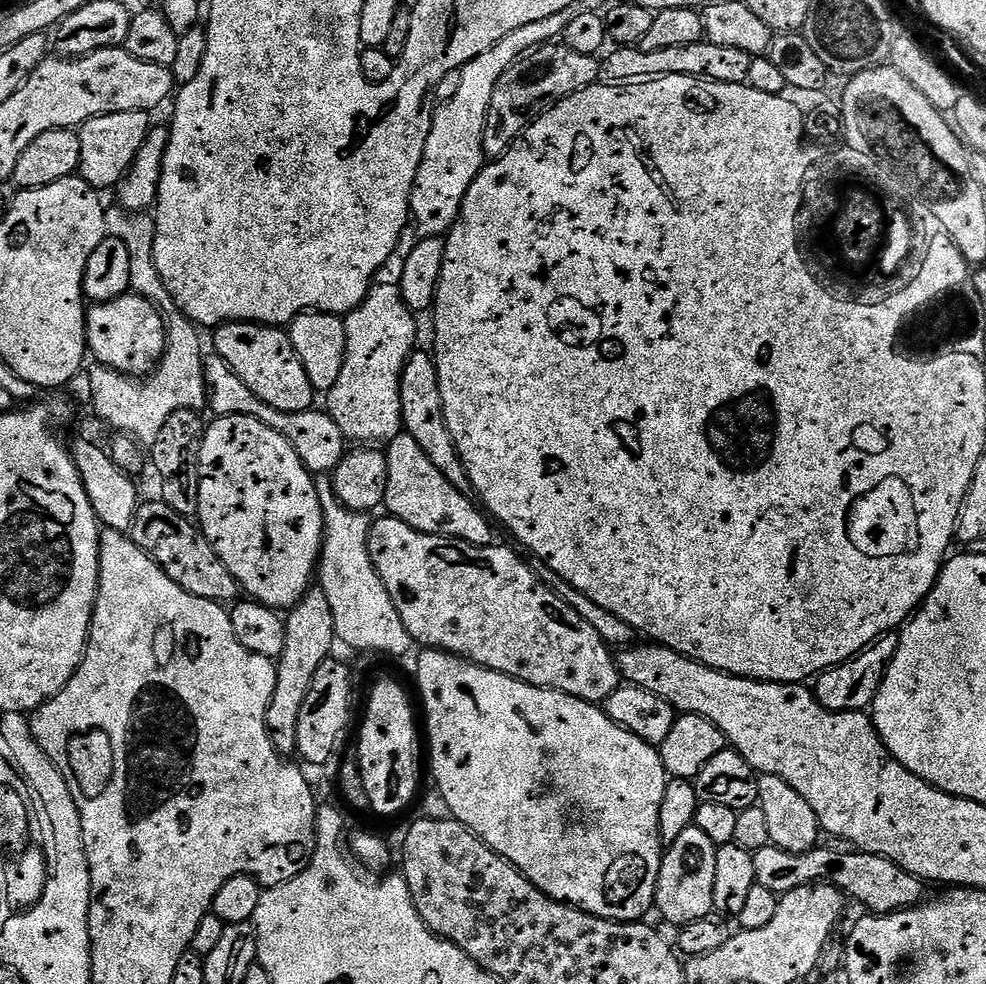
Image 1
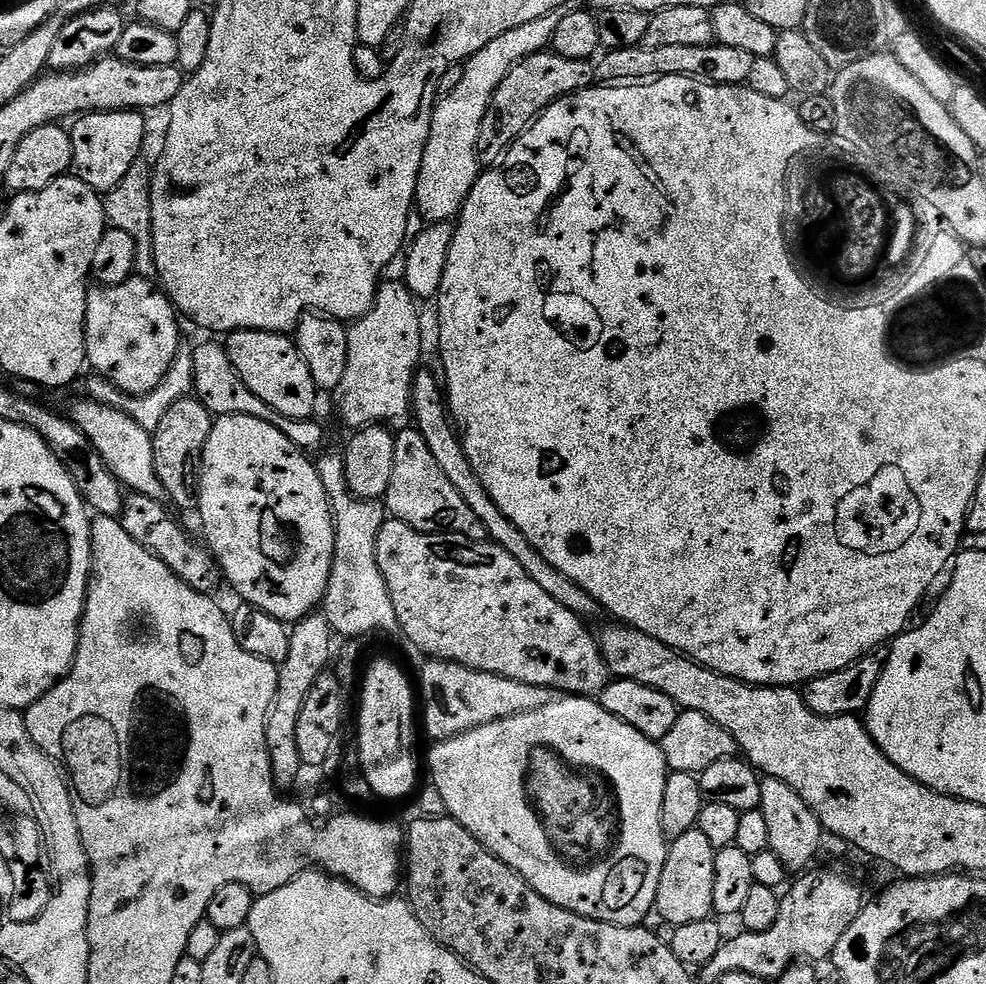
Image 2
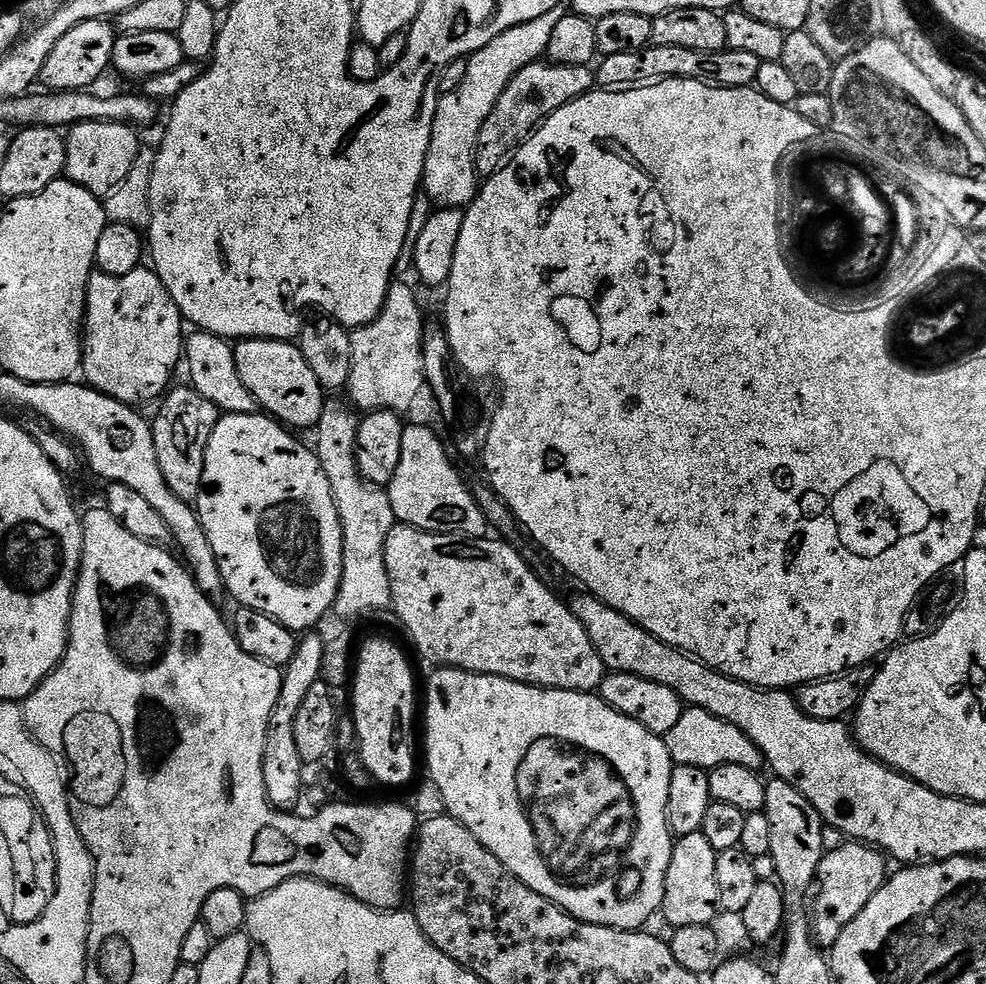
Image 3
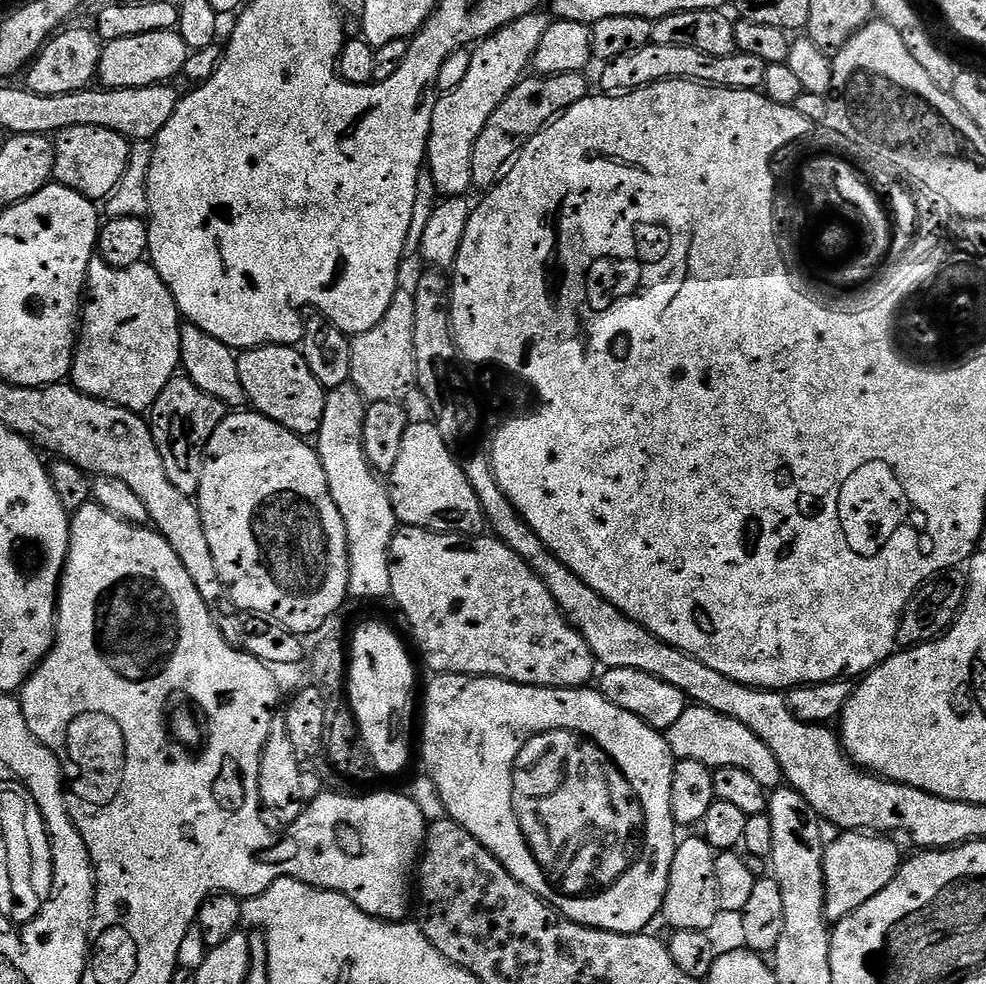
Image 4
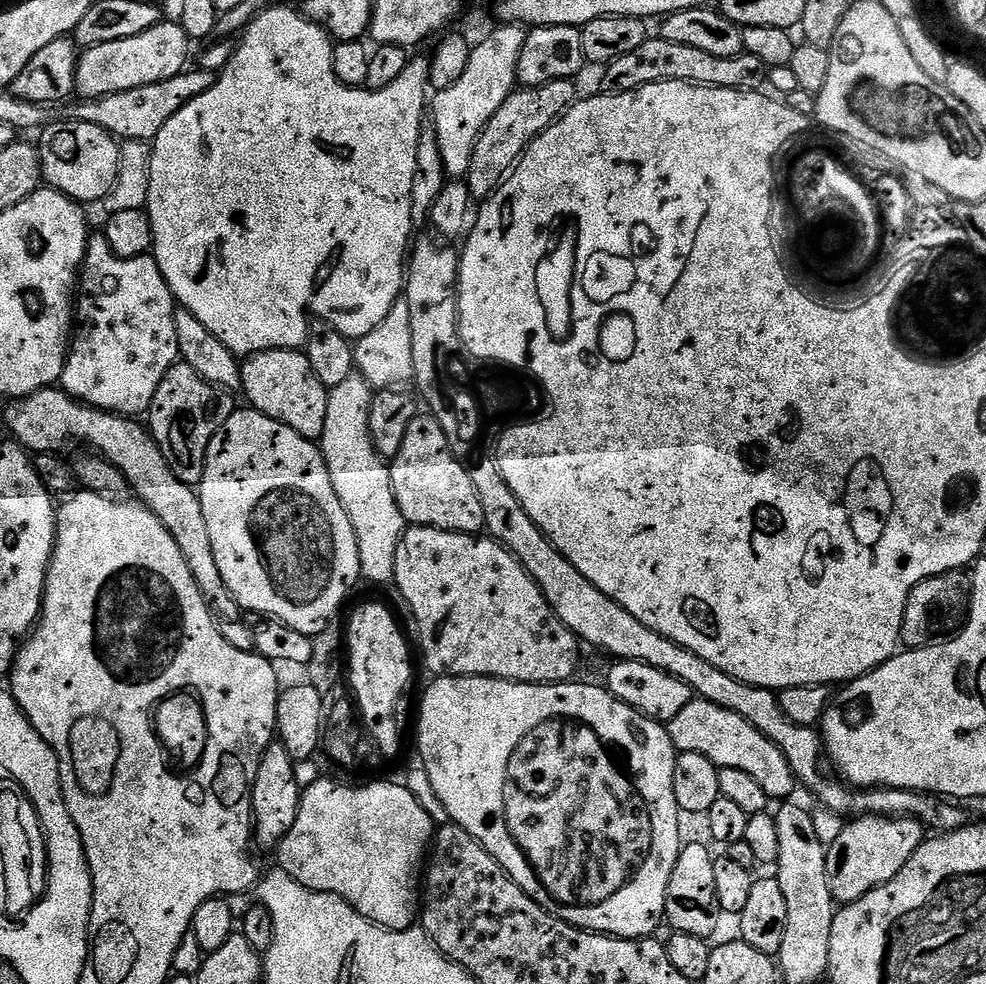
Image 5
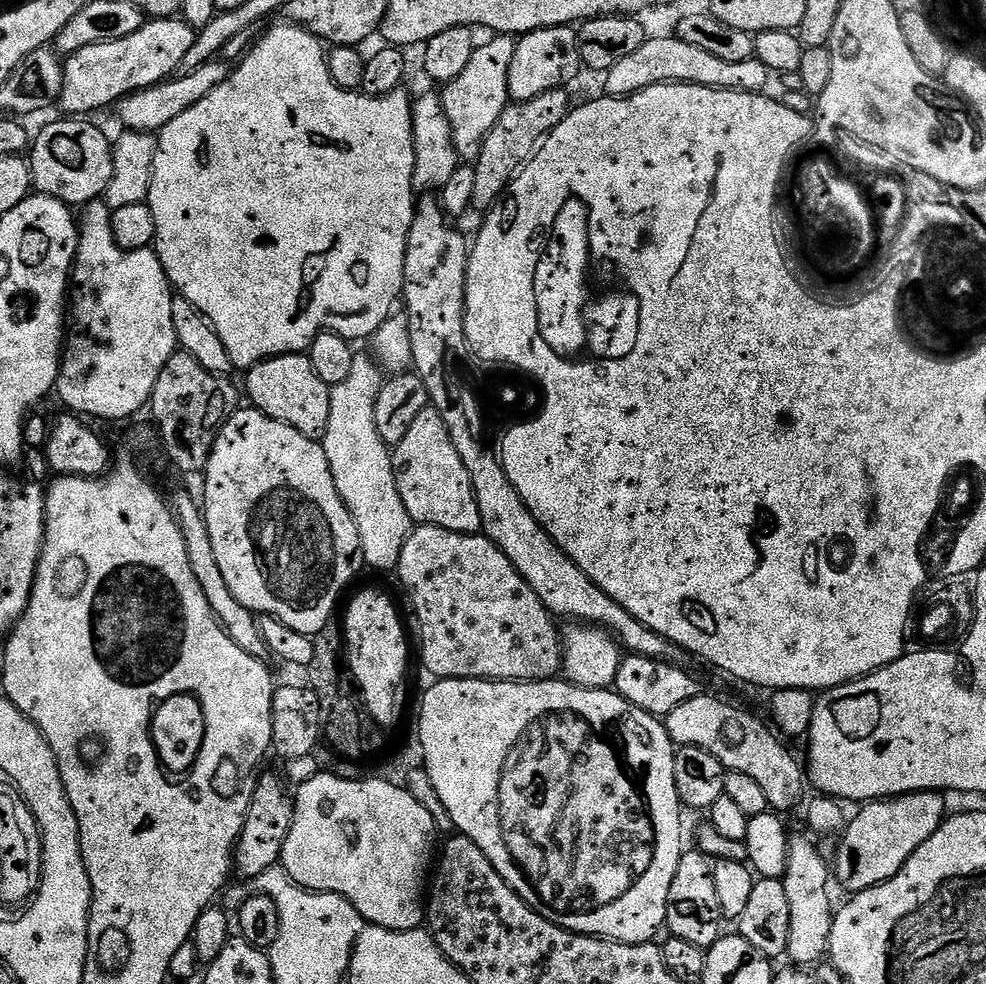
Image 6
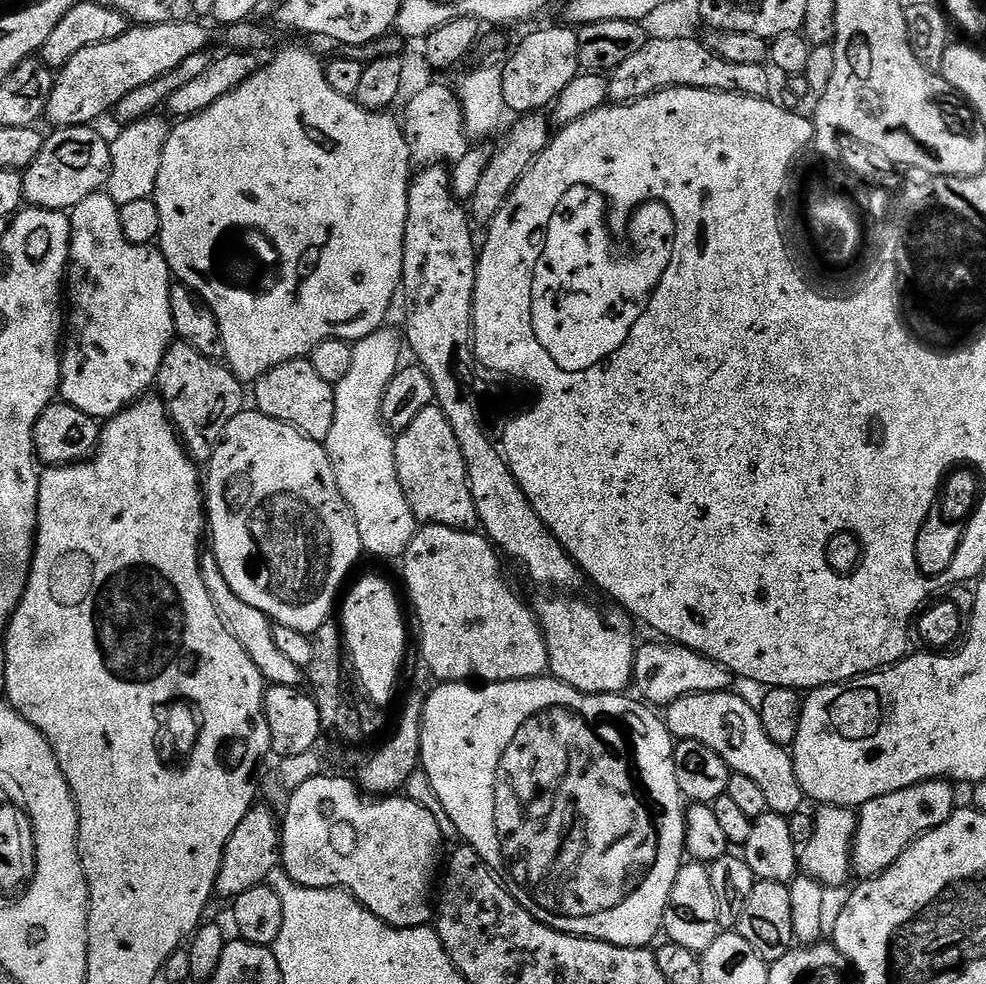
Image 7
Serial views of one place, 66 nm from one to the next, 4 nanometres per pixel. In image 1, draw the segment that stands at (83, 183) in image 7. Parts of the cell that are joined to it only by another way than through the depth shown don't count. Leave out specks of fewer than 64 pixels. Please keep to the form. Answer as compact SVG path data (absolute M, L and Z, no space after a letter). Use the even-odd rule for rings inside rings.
M111 112L105 116L95 116L81 124L78 129L82 142L78 173L80 179L97 190L115 189L128 175L136 155L147 140L150 129L148 119L150 116L147 112Z

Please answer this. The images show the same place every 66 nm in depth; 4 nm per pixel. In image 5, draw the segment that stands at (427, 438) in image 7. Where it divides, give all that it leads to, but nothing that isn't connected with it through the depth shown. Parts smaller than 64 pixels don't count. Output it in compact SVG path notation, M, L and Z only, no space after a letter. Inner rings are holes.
M418 414L406 430L406 438L402 438L402 450L390 460L390 482L405 521L422 528L479 533L484 528L482 502L478 502L474 482L470 482L470 474L466 474L464 466L452 453L446 430L442 430L436 417Z

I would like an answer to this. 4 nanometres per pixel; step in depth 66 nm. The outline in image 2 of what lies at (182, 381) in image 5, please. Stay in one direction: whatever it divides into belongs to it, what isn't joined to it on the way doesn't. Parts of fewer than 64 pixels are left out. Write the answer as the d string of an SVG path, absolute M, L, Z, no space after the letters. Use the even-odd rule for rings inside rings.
M185 398L174 402L174 406L166 410L166 418L162 418L162 422L158 422L158 426L152 432L154 470L162 482L165 497L173 505L176 503L180 508L197 507L200 499L200 464L204 461L206 438L210 438L213 423L212 413L206 410L206 406L200 400Z

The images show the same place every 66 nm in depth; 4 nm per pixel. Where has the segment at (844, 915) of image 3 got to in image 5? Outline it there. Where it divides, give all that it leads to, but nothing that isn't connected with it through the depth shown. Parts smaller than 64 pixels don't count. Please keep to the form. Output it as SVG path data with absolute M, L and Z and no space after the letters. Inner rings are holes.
M869 816L853 819L827 845L826 874L837 905L853 904L878 886L890 882L926 839L925 825L911 816Z

